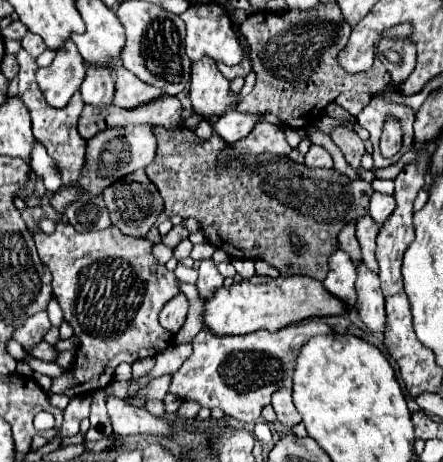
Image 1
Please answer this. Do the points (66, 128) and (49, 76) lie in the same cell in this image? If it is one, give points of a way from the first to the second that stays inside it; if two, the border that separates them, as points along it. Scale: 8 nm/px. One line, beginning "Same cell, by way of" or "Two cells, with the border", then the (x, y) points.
Two cells, with the border (39, 68), (35, 76), (38, 87), (41, 88), (48, 105), (56, 109), (63, 109), (71, 101), (74, 93), (80, 90)

